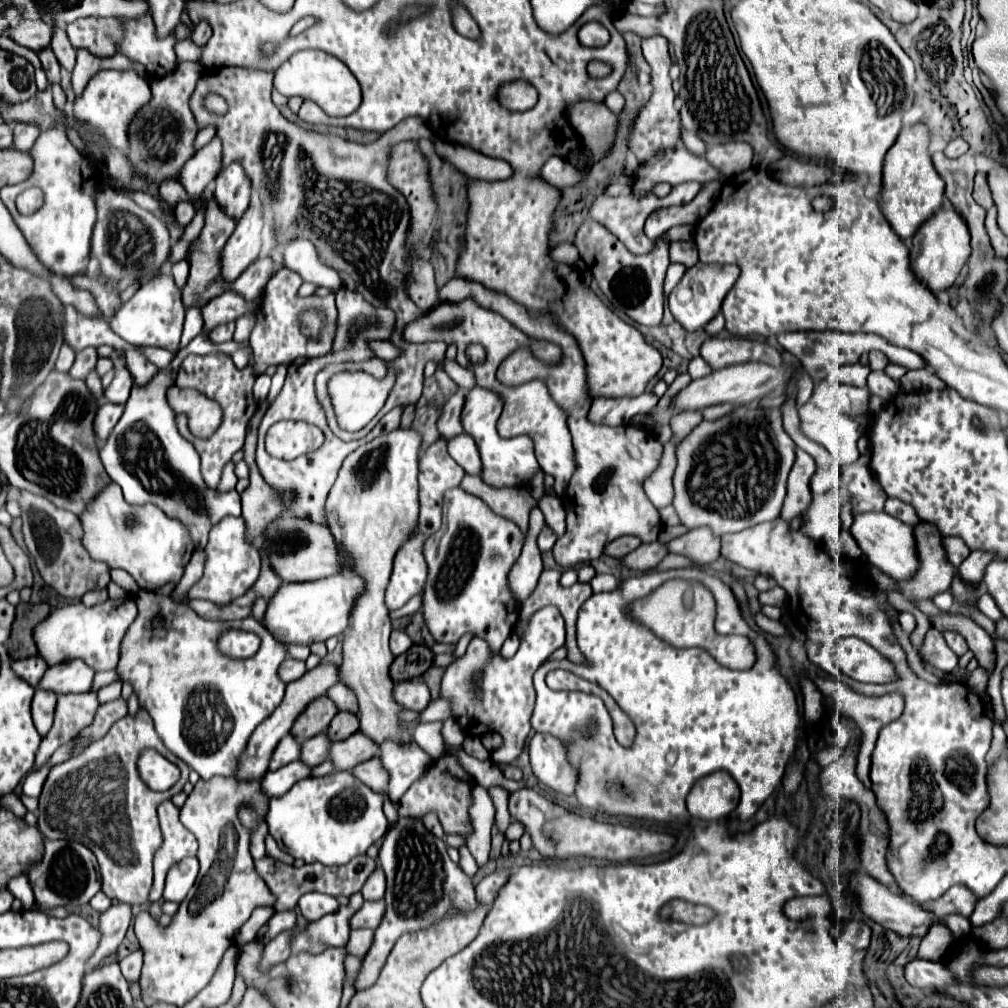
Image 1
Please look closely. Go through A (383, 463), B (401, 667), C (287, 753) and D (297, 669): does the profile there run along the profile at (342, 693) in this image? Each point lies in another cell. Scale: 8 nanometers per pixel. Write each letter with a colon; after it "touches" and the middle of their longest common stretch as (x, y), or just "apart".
A: touches (354, 692)
B: apart
C: apart
D: apart

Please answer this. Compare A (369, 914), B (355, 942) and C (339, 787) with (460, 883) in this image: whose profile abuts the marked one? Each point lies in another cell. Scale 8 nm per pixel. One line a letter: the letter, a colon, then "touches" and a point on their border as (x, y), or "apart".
A: touches (383, 914)
B: touches (371, 944)
C: touches (386, 832)

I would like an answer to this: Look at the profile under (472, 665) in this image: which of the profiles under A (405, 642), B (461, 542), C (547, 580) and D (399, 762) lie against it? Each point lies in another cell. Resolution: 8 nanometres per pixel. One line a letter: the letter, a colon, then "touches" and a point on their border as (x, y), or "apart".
A: apart
B: touches (487, 642)
C: touches (559, 613)
D: apart

